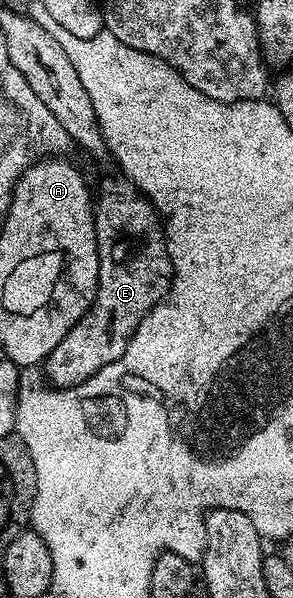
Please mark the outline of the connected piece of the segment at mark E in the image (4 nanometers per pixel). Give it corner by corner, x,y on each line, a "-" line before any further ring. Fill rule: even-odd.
123,176
104,178
100,182
100,198
95,199
96,239
102,273
96,299
88,314
62,336
62,344
50,352
43,363
47,381
56,388
77,386
126,352
138,324
160,302
172,287
172,265
158,211

